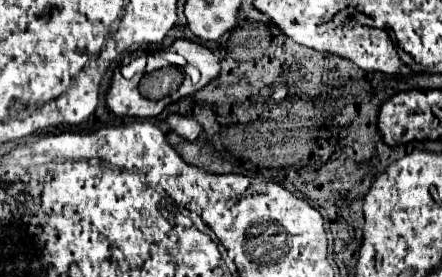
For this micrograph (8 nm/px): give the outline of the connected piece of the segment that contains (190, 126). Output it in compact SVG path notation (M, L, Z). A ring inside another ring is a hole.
M171 114L166 118L166 123L178 134L182 134L186 140L196 140L202 134L202 126L186 116Z

